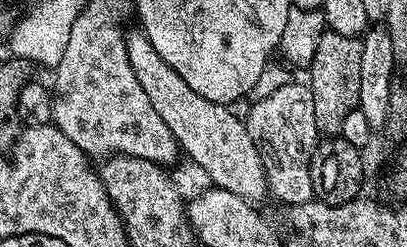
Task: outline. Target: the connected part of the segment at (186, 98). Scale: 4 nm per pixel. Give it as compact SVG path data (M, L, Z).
M127 31L126 49L132 74L136 74L136 82L140 82L144 94L148 94L152 110L164 118L179 149L209 175L213 187L226 188L251 202L267 199L264 166L260 162L256 142L252 142L252 134L248 134L245 119L230 112L234 110L227 105L212 102L204 98L204 94L196 94L196 90L192 90L192 86L188 86L188 82L184 82L184 78L180 78L180 74L176 74L176 70L172 70L172 66L168 66L160 54L156 54L156 46L148 42L145 32Z

